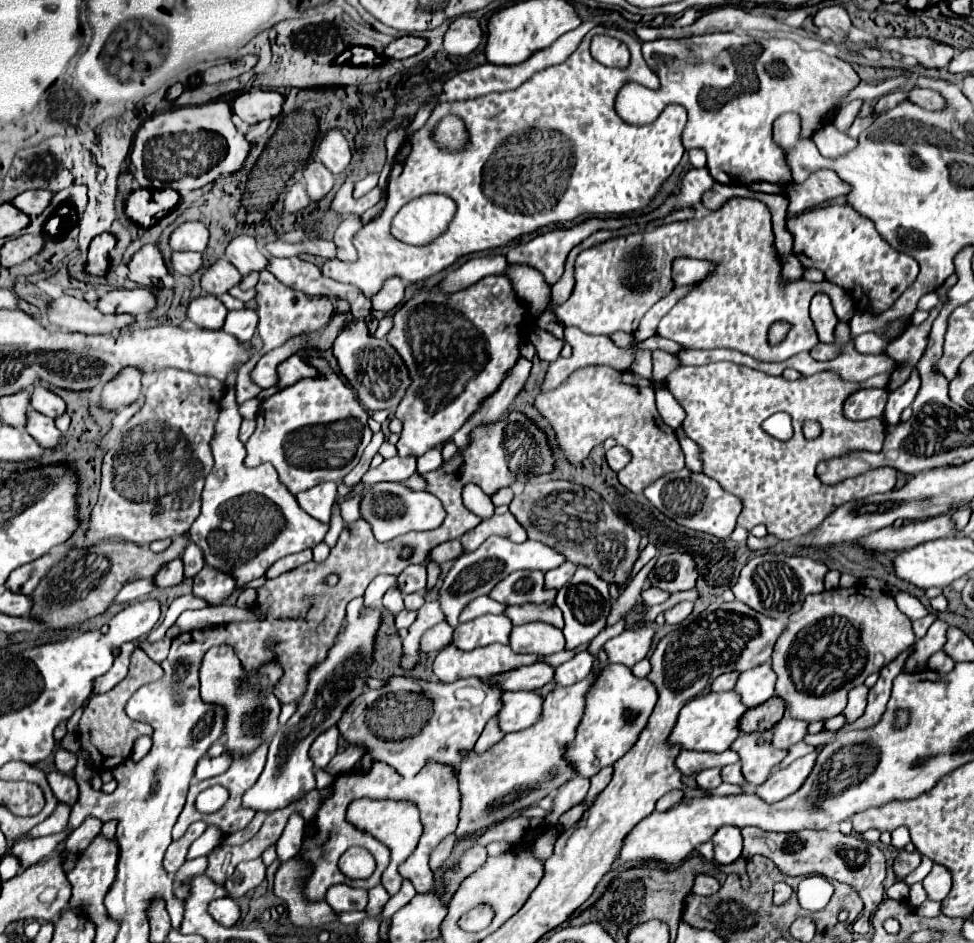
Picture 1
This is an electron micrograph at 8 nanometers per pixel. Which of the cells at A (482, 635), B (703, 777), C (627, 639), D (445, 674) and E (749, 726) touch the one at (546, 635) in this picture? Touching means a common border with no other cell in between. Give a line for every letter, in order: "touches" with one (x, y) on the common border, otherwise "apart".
A: touches (508, 634)
B: apart
C: apart
D: touches (522, 652)
E: apart

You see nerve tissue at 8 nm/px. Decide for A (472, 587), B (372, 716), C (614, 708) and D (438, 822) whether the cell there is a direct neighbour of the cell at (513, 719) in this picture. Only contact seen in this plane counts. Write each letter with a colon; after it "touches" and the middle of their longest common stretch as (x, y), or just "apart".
A: apart
B: touches (500, 705)
C: apart
D: apart

